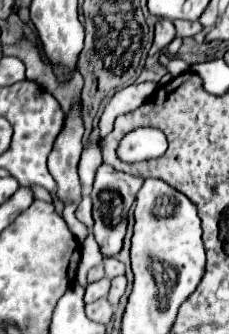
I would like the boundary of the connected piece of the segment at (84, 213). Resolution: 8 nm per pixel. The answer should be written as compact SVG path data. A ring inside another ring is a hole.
M82 196L78 210L76 210L76 218L80 222L84 222L88 228L92 228L94 222L92 222L92 200L90 200L90 196Z

